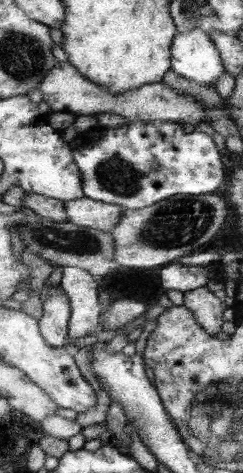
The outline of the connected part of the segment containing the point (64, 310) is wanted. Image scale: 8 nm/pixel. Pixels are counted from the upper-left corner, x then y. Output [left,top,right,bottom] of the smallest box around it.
[40,285,71,349]

